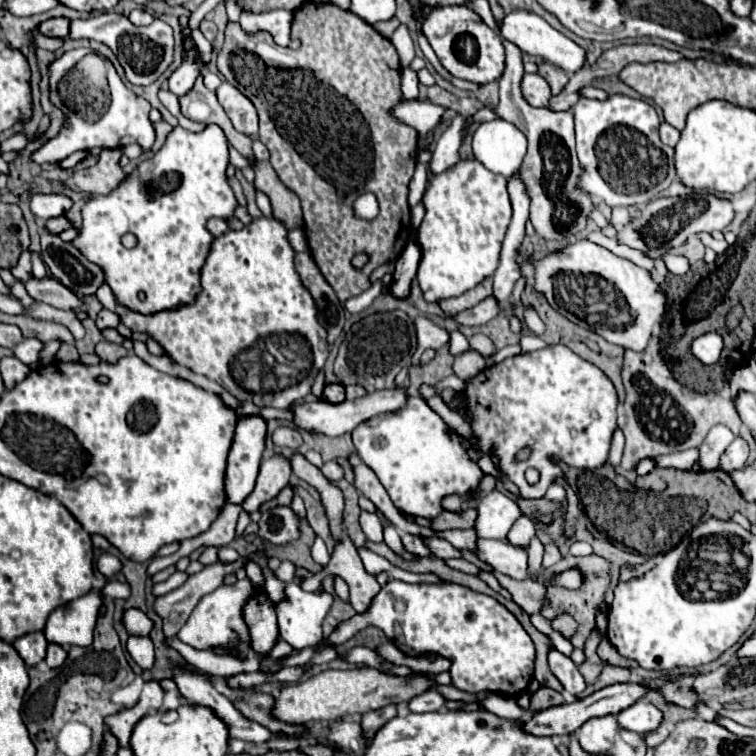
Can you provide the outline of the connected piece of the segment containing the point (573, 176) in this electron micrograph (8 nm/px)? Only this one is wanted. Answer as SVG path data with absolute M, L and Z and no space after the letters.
M504 43L506 49L506 69L500 77L500 103L492 111L514 123L528 139L528 153L522 163L522 179L526 179L526 189L530 191L530 221L534 231L546 241L562 241L566 233L580 233L586 229L586 219L596 207L592 197L578 187L578 177L584 173L584 167L576 155L574 139L574 115L572 111L552 111L548 107L532 107L522 95L522 51L514 43Z

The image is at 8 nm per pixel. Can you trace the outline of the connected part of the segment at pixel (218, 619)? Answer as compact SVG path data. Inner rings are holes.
M240 579L236 585L228 587L228 585L222 585L218 587L216 591L212 591L210 595L204 595L200 599L200 603L194 607L190 619L186 621L186 625L180 629L178 637L196 647L196 649L210 649L210 647L226 647L226 639L224 639L224 631L232 629L238 633L240 637L240 643L238 643L238 649L240 649L240 657L246 655L248 647L250 647L250 635L248 635L248 627L242 619L242 607L246 603L246 599L254 593L254 587L248 579Z

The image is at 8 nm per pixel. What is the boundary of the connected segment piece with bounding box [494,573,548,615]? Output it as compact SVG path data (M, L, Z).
M494 573L500 581L502 587L506 587L512 595L512 599L528 613L528 615L536 615L544 609L544 605L548 603L548 593L546 589L532 581L532 579L526 579L526 581L516 581L516 579L510 579L502 573Z

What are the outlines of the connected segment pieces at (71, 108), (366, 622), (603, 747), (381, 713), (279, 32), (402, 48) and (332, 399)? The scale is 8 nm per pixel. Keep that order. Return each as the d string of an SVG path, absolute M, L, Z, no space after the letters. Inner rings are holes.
M72 49L62 55L58 55L48 65L48 81L50 81L50 103L54 107L66 107L66 121L56 137L46 139L40 149L36 149L30 155L32 163L44 165L44 163L56 163L76 151L92 149L92 147L106 147L116 149L124 147L128 143L138 143L144 153L150 151L154 143L154 129L148 119L150 103L136 93L132 93L122 79L118 77L114 65L106 57L92 57L96 53L90 53L88 49ZM74 61L66 71L66 63ZM84 65L80 71L76 67Z
M390 579L364 613L338 623L316 649L342 645L366 627L378 627L408 655L440 653L452 659L452 685L468 691L492 691L518 697L534 675L534 643L520 621L496 599L456 583L408 585Z
M614 715L588 719L588 721L578 729L580 747L582 747L586 753L590 753L590 755L606 753L606 751L614 745L616 731L618 731L618 721L616 721Z
M390 705L390 707L382 707L378 711L370 711L366 715L362 715L362 735L366 741L372 741L376 731L382 729L392 717L396 717L396 707Z
M272 9L264 13L242 13L240 17L242 29L254 31L268 31L274 41L282 47L292 47L294 43L290 41L290 25L292 25L292 13L284 9Z
M398 27L398 29L392 33L390 41L394 43L394 47L396 47L398 55L400 55L402 67L410 65L410 61L414 59L414 41L412 41L412 37L410 37L410 33L408 33L408 27Z
M326 385L324 393L322 393L322 401L328 403L342 403L344 401L344 387L342 385Z

